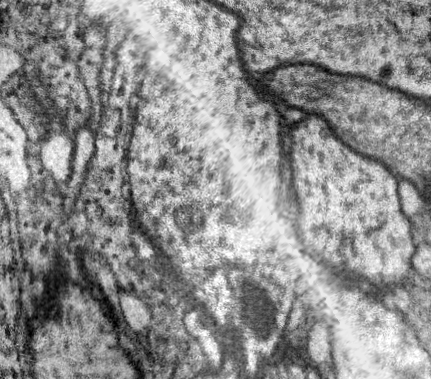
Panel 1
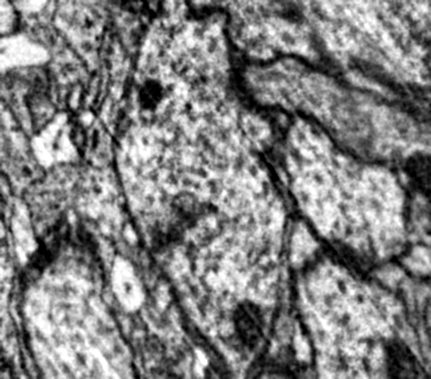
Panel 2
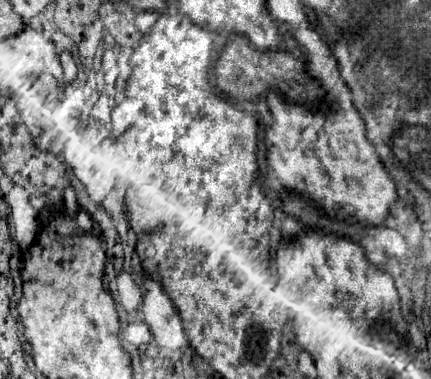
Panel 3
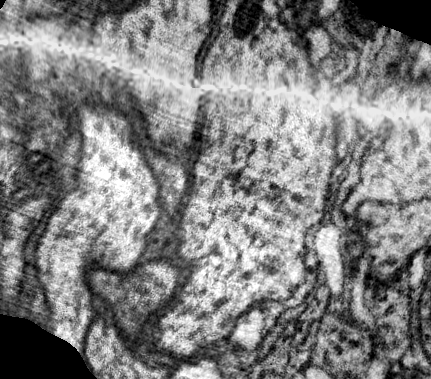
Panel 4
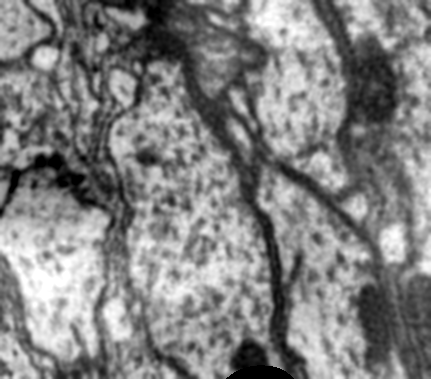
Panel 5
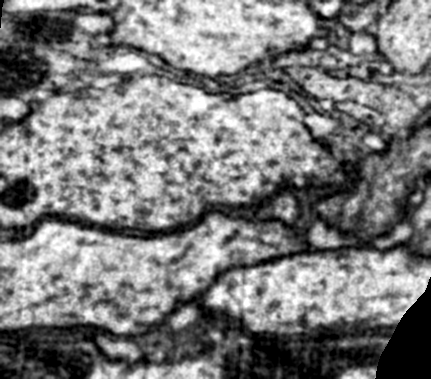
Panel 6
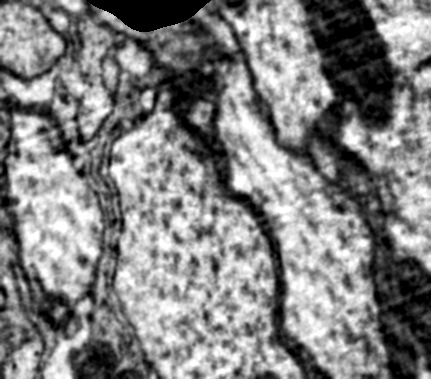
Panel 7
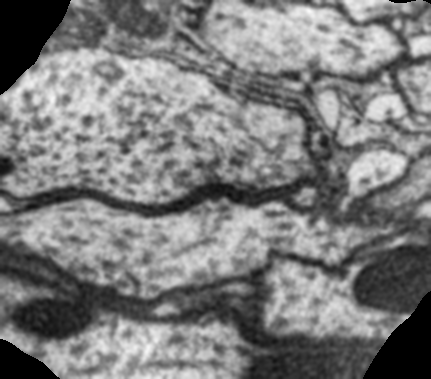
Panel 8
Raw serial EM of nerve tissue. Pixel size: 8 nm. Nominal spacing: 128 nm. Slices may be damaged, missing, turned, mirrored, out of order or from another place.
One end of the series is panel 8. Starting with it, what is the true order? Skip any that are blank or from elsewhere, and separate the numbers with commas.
8, 7, 6, 5, 4, 3, 2, 1

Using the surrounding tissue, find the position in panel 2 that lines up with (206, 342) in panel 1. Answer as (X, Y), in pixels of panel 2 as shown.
(196, 334)

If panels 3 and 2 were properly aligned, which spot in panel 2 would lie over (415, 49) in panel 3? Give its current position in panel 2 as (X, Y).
(419, 52)

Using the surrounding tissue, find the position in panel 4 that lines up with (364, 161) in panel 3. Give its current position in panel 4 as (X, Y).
(86, 151)

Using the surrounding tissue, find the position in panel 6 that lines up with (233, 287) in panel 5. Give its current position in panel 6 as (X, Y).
(110, 183)

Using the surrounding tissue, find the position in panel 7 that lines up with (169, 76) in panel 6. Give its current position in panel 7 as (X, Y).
(117, 262)

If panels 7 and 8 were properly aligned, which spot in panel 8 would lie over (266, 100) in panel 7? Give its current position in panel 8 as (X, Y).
(276, 271)

